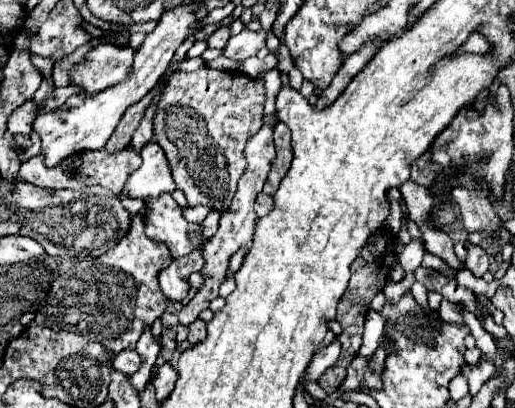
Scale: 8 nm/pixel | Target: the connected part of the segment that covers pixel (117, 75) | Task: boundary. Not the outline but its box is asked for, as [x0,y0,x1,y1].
[71,45,135,93]

